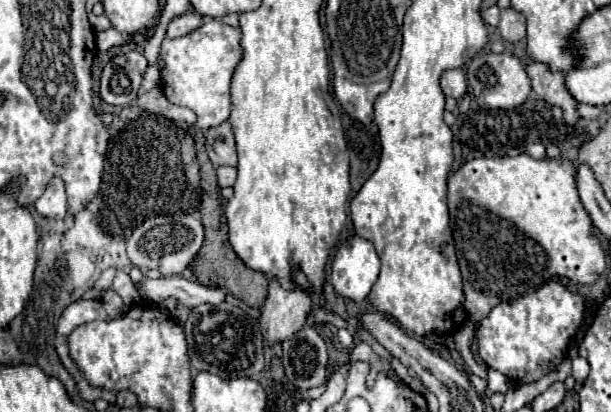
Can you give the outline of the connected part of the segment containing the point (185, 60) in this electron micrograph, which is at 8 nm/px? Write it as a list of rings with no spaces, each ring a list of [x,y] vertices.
[[[206,19],[196,31],[178,37],[164,39],[162,43],[162,89],[164,95],[180,107],[188,107],[198,115],[196,127],[210,129],[218,127],[230,117],[230,79],[242,57],[240,29],[222,25],[218,19]]]

